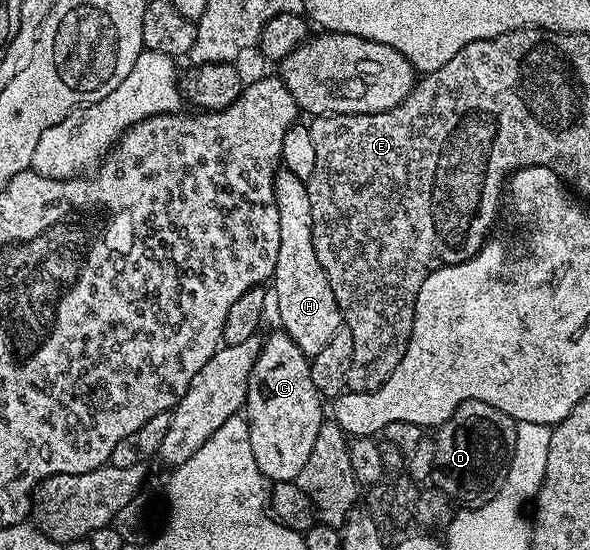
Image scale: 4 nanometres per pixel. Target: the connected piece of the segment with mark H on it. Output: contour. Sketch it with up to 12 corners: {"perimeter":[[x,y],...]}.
{"perimeter":[[279,170],[272,303],[313,357],[343,327],[312,245],[306,180]]}

